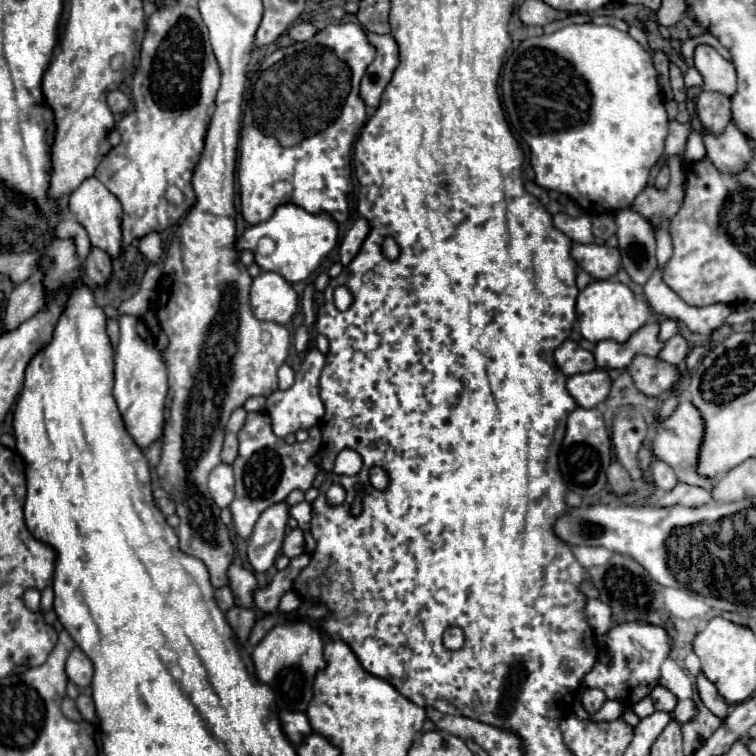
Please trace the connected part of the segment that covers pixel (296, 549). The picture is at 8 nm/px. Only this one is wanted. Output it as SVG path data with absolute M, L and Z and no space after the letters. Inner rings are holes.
M292 529L286 539L284 539L284 545L282 545L282 553L286 557L298 557L304 553L304 537L302 537L302 531L300 529Z

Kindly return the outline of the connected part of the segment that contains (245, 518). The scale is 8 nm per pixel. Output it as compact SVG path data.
M266 411L248 413L244 427L238 433L240 455L232 465L236 475L236 497L230 505L230 511L234 517L234 529L240 537L248 539L260 513L274 503L284 501L294 489L310 489L314 477L318 475L318 467L312 463L312 457L320 447L320 429L312 427L308 429L308 435L310 437L304 443L288 445L282 437L274 435L270 415Z

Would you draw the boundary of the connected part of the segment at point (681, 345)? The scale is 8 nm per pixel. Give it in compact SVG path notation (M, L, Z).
M674 335L672 339L666 341L658 359L666 361L666 363L672 363L672 365L680 365L688 357L688 351L690 351L688 341L682 335Z

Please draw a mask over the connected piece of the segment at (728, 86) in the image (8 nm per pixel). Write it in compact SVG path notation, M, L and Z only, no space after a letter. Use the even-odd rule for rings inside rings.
M698 45L694 53L694 67L704 77L702 89L718 91L732 97L736 91L736 69L732 61L726 61L714 47Z

